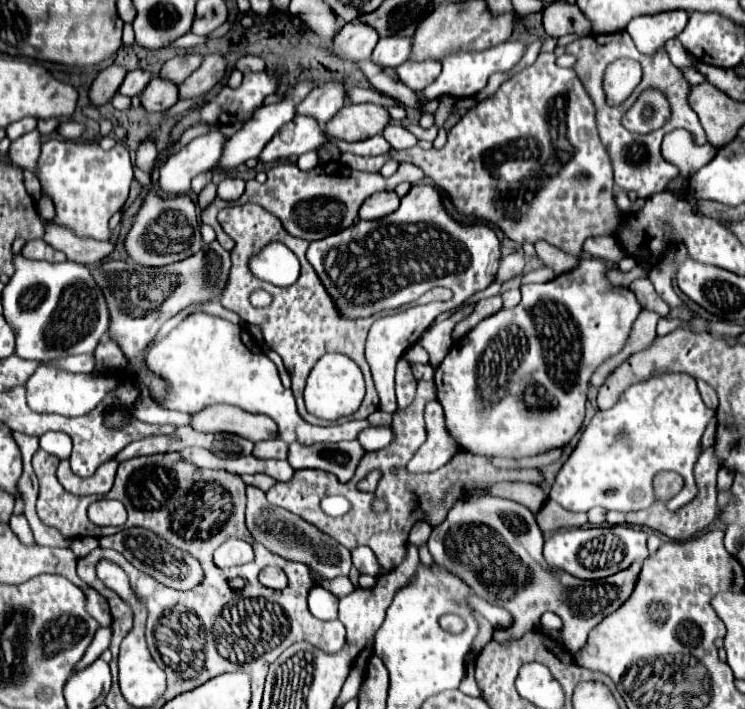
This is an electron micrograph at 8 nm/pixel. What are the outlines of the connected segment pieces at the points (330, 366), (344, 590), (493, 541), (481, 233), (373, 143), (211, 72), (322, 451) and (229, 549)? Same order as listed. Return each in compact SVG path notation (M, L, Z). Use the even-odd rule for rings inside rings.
M324 355L322 359L318 359L318 363L308 375L308 383L304 391L306 409L312 415L328 421L336 421L340 417L348 417L356 413L362 399L364 399L364 377L360 367L352 359L348 359L346 355Z
M310 569L311 576L316 585L330 589L337 597L342 598L354 591L355 586L350 581L349 577L339 576L333 580L320 580L318 573L314 569Z
M462 497L428 539L428 549L440 567L460 575L468 585L478 583L478 595L486 601L504 601L516 621L516 639L538 629L542 613L554 611L564 623L564 647L574 655L586 645L588 631L628 601L642 561L606 579L580 581L564 571L548 569L542 559L542 545L544 537L534 513L516 501L500 497ZM498 581L504 581L506 589L500 591Z
M412 185L406 197L402 197L400 209L374 221L358 221L352 227L328 235L328 239L312 241L306 253L316 275L324 283L328 295L336 303L342 319L362 319L386 309L398 309L410 301L416 301L432 287L448 287L454 291L450 309L466 303L476 291L486 289L496 279L500 265L500 241L496 233L484 223L456 221L444 207L442 193L432 185Z
M382 135L364 139L358 143L348 143L348 141L340 141L340 139L330 139L330 143L334 143L340 149L340 153L354 153L354 155L362 155L362 157L382 155L382 153L388 153L388 149L390 149L390 143Z
M220 53L206 55L200 69L196 69L182 85L180 99L192 99L202 93L208 93L216 83L220 83L226 75L226 57Z
M340 441L340 443L290 443L288 445L288 463L292 469L322 469L334 473L340 481L350 481L366 449L358 441Z
M228 539L226 543L222 543L216 553L214 553L214 563L218 567L234 567L234 565L244 565L248 561L252 561L254 553L252 553L252 545L240 539Z

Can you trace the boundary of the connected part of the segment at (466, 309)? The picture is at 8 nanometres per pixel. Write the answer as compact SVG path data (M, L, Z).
M476 303L464 305L460 311L452 313L450 319L442 321L442 323L432 323L432 325L424 331L424 335L420 337L418 343L428 351L428 355L430 355L430 365L432 365L432 367L438 367L440 361L448 355L448 351L450 351L450 347L452 347L452 343L454 343L454 341L452 341L452 329L456 327L458 321L466 319L466 317L474 311L474 307L476 307Z

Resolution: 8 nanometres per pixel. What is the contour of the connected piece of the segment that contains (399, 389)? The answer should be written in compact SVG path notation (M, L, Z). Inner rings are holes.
M400 359L396 365L396 397L398 397L398 401L410 403L414 395L416 395L416 379L414 379L408 363L404 359Z

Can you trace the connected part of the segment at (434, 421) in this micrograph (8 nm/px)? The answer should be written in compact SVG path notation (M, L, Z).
M430 401L426 405L424 419L426 419L428 439L410 459L408 463L410 473L436 471L442 465L446 465L458 451L458 443L452 439L452 435L448 435L448 429L444 427L444 411L438 401Z

